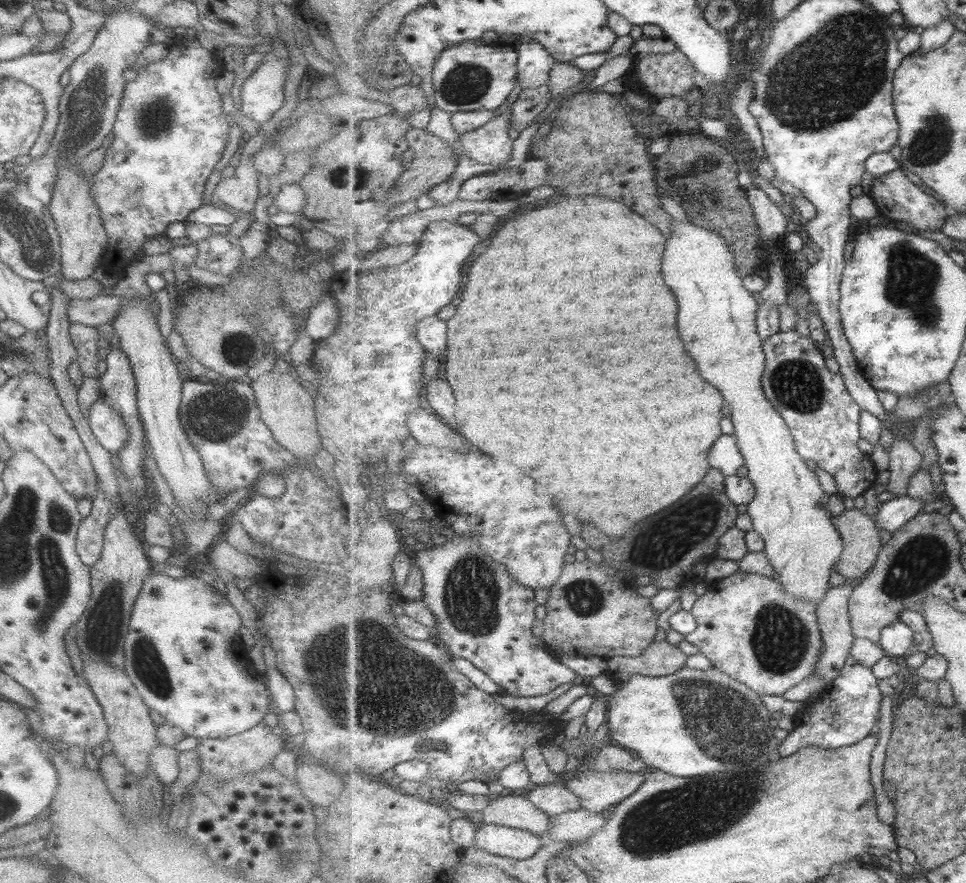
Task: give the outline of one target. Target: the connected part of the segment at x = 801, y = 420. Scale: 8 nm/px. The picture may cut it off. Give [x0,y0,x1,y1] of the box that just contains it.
[763,329,880,500]

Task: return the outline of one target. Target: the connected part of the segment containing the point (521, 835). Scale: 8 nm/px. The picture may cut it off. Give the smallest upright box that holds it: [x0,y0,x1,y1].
[476,824,548,860]

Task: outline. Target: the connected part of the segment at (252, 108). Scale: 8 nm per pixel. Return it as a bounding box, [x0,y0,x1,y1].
[240,50,289,125]

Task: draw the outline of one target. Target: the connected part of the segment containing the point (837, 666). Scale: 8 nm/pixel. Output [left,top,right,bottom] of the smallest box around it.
[814,580,857,684]

